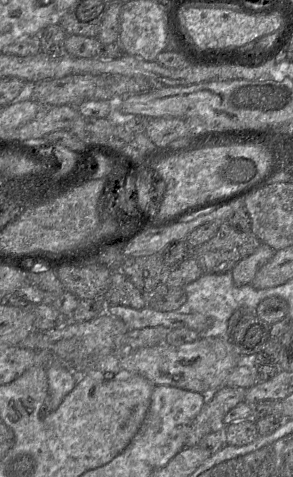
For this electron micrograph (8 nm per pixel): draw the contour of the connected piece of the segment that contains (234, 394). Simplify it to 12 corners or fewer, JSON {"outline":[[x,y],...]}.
{"outline":[[224,385],[209,394],[185,447],[226,427],[227,413],[246,388]]}

